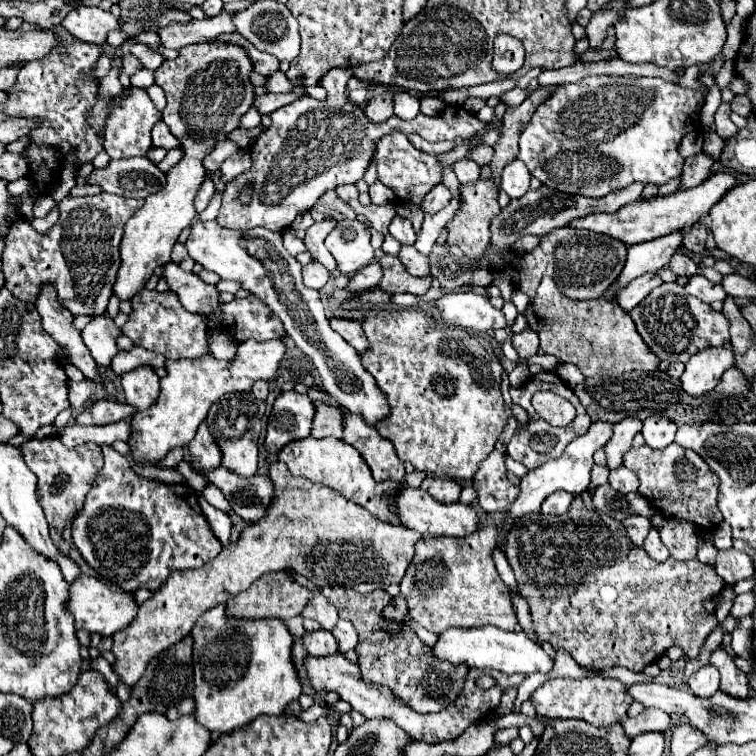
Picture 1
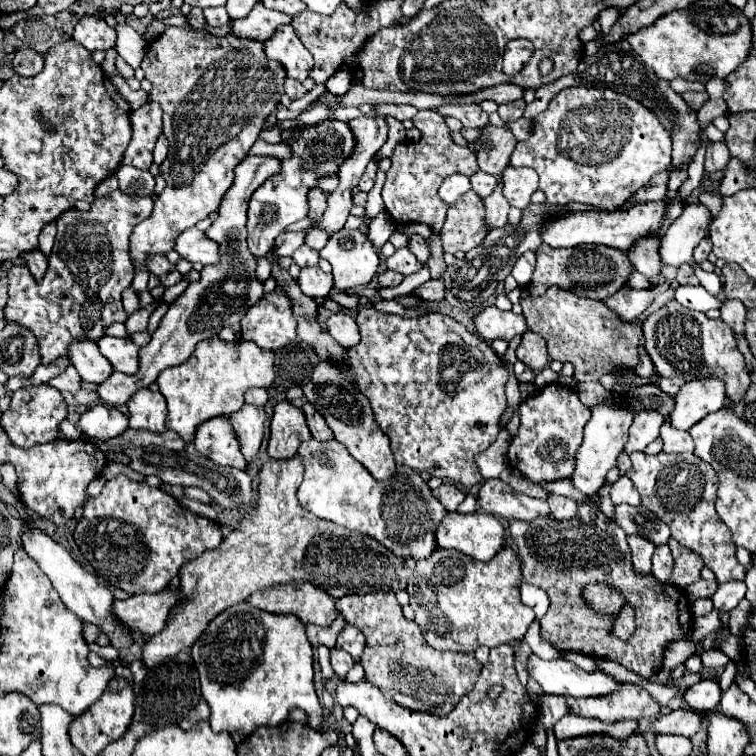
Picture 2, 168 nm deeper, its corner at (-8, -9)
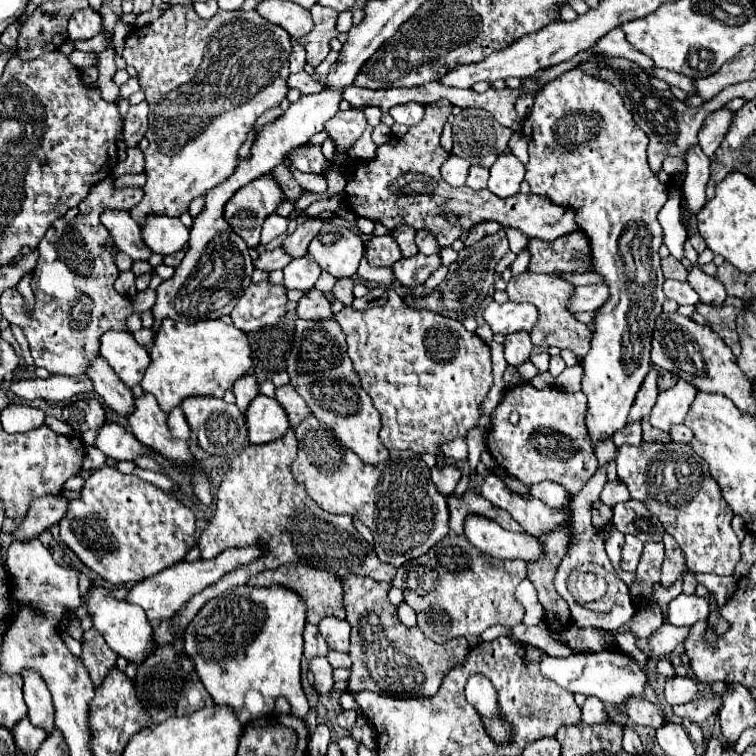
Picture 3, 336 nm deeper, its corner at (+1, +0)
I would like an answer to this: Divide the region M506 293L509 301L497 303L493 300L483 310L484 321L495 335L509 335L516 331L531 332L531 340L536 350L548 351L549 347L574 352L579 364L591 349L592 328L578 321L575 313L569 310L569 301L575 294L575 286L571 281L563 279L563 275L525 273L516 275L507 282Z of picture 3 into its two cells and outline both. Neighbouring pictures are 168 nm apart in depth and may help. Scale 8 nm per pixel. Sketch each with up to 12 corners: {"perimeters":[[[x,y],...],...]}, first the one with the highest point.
{"perimeters":[[[525,273],[507,282],[509,301],[538,309],[536,350],[591,349],[592,328],[569,310],[563,275]],[[497,303],[483,310],[495,335],[531,332],[538,309],[532,303]]]}

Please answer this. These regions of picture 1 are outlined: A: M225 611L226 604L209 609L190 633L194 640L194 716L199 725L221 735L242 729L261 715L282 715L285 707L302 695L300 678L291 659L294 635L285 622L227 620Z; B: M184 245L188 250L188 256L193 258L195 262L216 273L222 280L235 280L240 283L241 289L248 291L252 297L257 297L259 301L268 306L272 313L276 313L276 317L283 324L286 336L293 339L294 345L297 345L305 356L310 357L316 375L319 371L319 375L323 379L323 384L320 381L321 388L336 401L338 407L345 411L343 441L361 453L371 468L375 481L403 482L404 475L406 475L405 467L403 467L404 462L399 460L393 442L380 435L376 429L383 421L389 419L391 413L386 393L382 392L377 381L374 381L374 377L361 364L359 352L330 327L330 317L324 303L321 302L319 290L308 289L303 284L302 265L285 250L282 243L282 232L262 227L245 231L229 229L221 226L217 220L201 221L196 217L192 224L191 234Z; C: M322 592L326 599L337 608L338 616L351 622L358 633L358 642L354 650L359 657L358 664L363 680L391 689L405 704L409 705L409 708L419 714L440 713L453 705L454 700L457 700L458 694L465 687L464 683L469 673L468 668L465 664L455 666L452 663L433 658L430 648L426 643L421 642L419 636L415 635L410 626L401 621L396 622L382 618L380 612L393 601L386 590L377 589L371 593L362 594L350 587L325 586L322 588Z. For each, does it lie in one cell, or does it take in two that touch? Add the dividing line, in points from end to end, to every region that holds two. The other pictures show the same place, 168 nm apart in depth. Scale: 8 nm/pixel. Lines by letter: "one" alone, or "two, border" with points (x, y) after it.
A: one
B: two, border (345, 412), (358, 414), (369, 426), (375, 428)
C: one

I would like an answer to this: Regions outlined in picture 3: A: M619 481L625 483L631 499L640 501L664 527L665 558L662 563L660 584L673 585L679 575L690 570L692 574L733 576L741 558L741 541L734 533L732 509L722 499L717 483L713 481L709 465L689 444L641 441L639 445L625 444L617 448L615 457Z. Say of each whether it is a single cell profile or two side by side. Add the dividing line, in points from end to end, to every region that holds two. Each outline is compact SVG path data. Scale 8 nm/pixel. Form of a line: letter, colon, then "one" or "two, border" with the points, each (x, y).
A: two, border (665, 532), (676, 541), (683, 552), (687, 569)

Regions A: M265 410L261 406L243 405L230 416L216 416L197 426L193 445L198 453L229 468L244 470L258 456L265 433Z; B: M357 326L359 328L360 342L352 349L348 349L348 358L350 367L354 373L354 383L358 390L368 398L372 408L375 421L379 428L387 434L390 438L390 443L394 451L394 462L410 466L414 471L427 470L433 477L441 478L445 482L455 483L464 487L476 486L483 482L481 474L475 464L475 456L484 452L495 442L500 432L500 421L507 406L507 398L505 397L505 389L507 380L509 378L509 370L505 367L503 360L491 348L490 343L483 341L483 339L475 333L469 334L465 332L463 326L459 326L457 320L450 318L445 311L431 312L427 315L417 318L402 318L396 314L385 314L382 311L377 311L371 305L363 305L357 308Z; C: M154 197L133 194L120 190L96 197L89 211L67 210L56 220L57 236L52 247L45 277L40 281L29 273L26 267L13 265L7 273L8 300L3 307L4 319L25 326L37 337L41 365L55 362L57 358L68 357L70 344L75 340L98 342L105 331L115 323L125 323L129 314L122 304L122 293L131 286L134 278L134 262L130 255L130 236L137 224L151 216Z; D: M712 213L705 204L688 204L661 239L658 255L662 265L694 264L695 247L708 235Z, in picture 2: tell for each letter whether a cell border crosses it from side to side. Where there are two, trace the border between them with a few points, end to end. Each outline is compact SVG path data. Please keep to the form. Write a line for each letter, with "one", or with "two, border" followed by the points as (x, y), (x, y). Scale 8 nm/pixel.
A: two, border (228, 417), (240, 445), (240, 452), (247, 463)
B: one
C: one
D: one

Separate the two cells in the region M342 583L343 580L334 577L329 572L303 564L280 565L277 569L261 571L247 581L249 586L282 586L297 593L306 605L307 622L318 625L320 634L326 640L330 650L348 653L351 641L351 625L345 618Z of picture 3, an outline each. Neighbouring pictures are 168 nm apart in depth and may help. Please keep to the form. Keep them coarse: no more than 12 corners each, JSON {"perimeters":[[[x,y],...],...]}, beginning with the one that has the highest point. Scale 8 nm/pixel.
{"perimeters":[[[303,564],[250,577],[249,586],[282,586],[306,605],[307,622],[345,619],[342,583]],[[324,617],[318,625],[330,650],[349,652],[348,620]]]}

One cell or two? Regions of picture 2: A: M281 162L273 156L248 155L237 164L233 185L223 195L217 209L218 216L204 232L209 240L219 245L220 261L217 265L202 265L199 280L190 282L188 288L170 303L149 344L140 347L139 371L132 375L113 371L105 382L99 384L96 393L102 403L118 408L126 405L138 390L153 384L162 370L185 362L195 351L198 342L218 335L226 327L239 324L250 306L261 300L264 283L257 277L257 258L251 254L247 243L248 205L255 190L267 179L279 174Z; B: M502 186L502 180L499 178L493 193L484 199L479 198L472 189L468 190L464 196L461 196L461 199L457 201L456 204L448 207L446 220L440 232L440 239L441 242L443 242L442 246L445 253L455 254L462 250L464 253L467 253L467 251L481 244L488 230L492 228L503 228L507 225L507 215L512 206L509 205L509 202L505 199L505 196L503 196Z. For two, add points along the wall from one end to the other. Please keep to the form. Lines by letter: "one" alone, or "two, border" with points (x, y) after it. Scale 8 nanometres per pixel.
A: one
B: two, border (483, 199), (484, 222), (490, 228)

